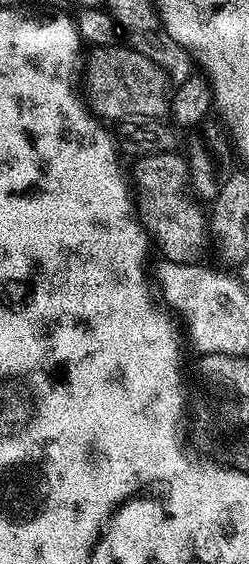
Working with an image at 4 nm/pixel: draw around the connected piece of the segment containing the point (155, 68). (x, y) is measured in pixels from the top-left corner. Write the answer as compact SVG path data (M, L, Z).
M127 45L98 47L86 59L87 98L101 120L119 121L126 117L164 119L170 111L170 80L156 62Z

